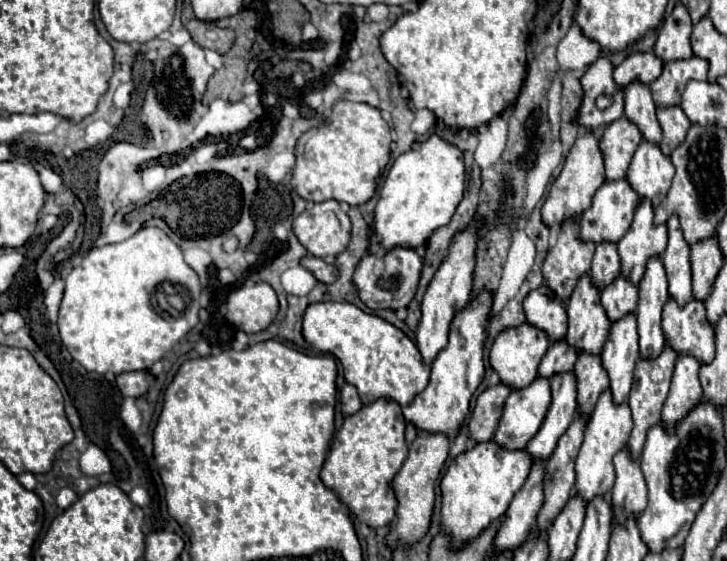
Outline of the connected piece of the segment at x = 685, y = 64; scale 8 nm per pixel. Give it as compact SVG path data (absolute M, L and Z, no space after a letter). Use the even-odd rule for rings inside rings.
M691 56L687 60L665 62L663 74L651 82L653 100L657 106L671 106L681 102L681 94L689 80L707 80L707 60Z

